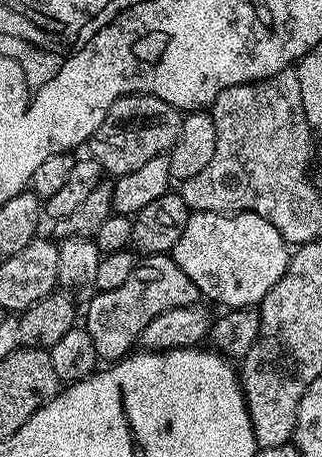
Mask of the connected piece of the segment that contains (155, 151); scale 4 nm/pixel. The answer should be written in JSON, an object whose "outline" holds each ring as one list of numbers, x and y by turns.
{"outline":[[132,93,129,97,116,99,112,107,108,107,108,115,104,115,104,123,96,127,96,131,90,136,88,142,89,156,100,162,107,174,114,173,115,178,128,175,136,171,142,164,148,163,148,159,156,159,169,154,170,148,176,143,176,135,180,135,180,123,183,114,173,109,164,99,152,97,148,93]]}

